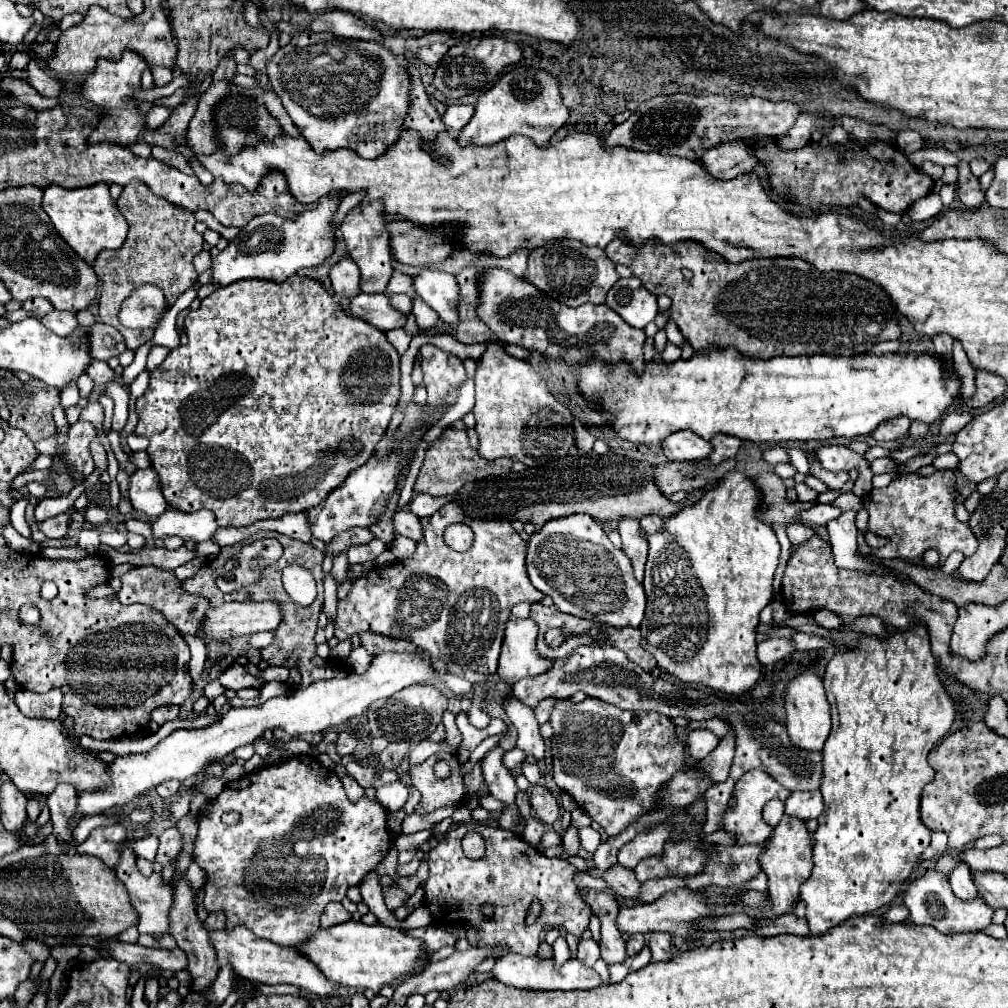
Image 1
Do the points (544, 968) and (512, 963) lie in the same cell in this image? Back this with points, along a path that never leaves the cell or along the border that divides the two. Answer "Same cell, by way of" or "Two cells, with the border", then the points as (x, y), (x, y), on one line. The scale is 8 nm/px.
Same cell, by way of (526, 976)

